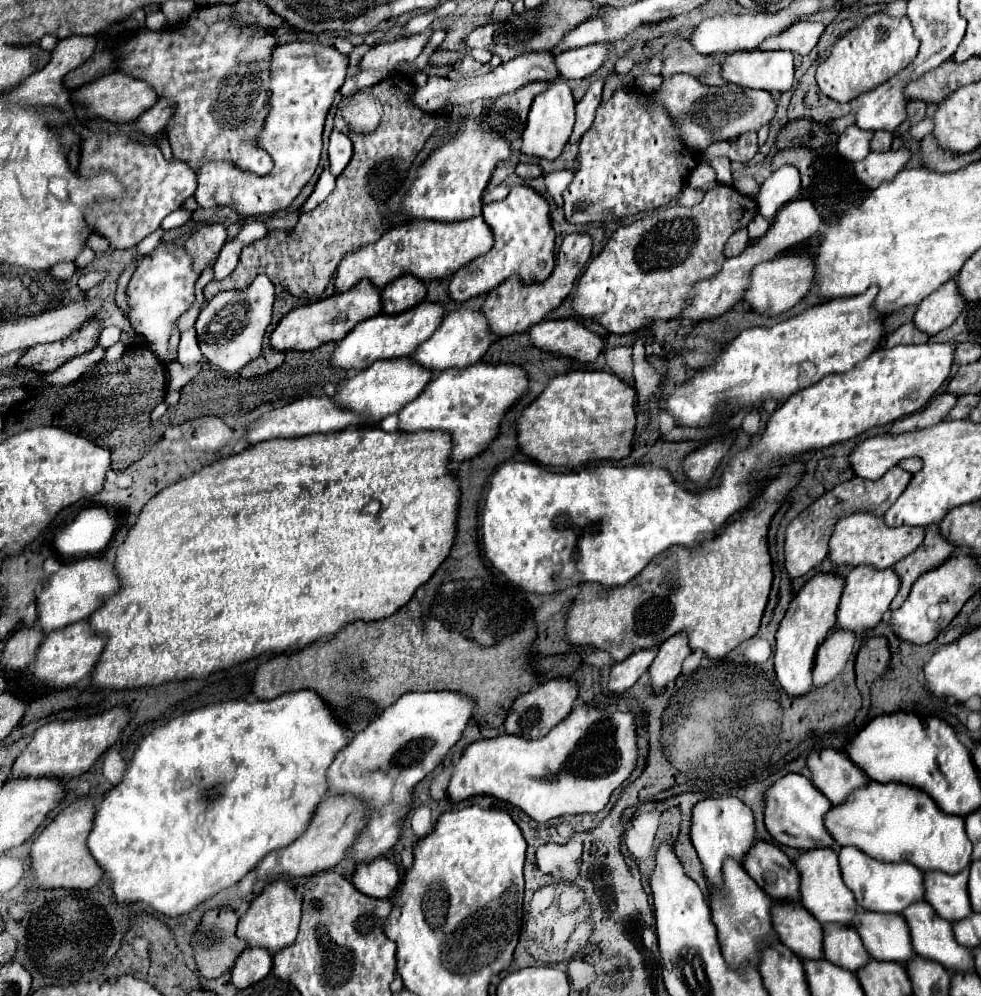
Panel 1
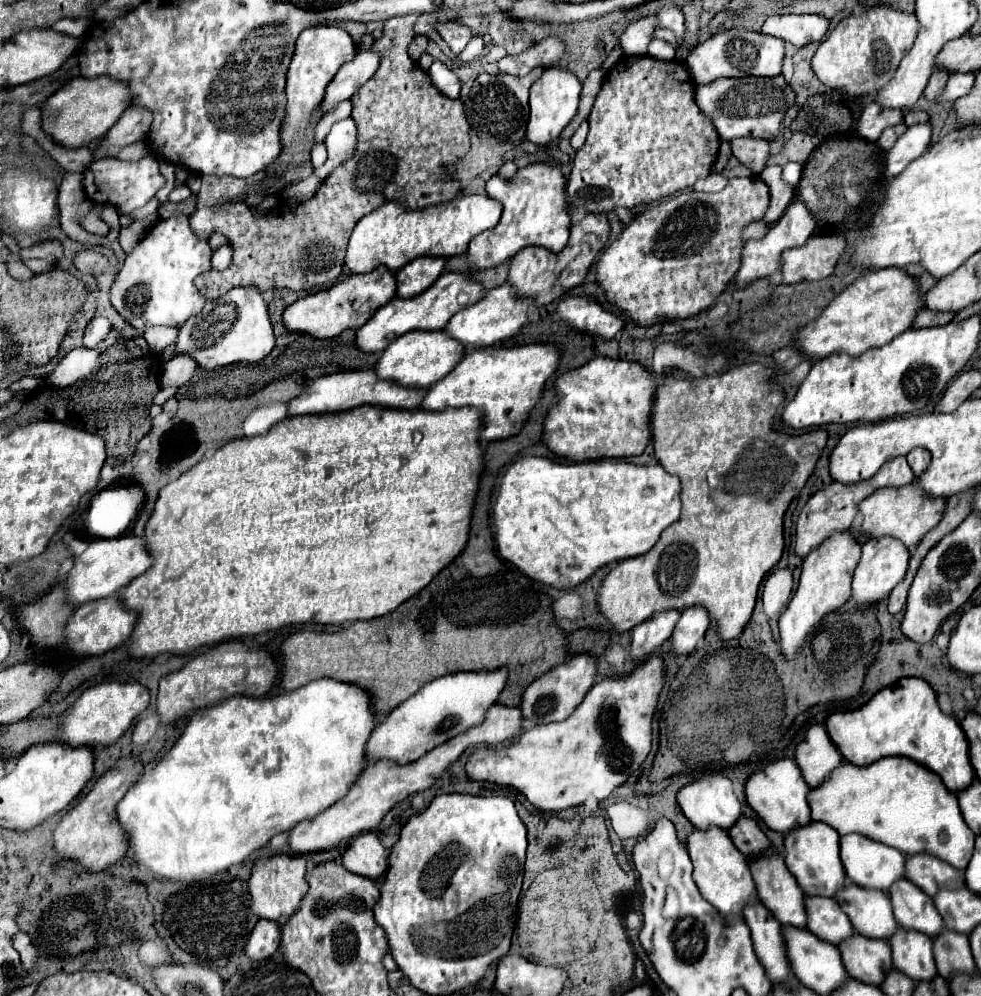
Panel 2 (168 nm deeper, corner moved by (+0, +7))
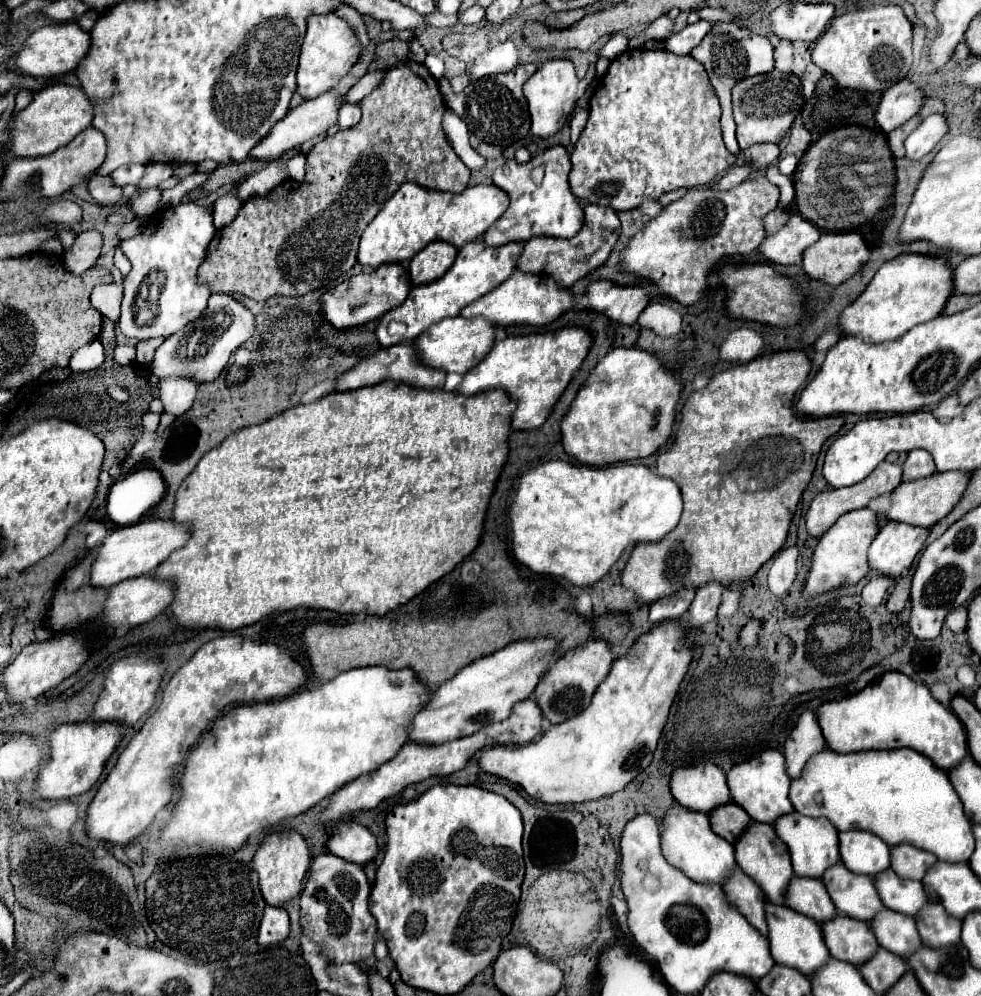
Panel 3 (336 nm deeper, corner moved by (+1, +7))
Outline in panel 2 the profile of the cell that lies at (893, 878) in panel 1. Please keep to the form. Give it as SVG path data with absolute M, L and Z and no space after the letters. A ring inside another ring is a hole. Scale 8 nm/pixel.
M843 835L841 837L841 861L851 883L861 885L863 889L889 891L889 887L905 877L905 855L893 847L871 841L863 835Z

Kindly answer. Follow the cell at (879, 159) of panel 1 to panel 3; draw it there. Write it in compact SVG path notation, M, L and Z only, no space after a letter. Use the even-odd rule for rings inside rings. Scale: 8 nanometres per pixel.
M944 115L926 117L906 139L906 159L922 159L950 131Z

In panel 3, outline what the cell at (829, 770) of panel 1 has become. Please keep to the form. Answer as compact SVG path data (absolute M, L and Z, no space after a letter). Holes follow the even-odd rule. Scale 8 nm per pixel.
M804 711L794 729L790 731L786 745L784 745L784 757L786 757L786 773L796 779L800 777L804 763L810 759L810 755L820 753L826 749L826 741L822 737L822 731L818 727L816 715L812 711Z

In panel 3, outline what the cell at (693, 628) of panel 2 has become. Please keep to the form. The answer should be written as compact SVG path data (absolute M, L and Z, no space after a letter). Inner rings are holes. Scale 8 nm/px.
M716 581L698 587L696 597L694 597L692 605L690 605L690 625L694 625L696 629L702 629L704 623L716 619L716 611L720 607L724 589L726 587L722 587Z

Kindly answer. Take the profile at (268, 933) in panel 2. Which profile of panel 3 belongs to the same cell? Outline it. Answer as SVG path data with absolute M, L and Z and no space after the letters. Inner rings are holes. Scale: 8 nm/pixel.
M266 905L264 917L258 929L258 943L262 947L282 943L288 937L288 933L290 933L290 919L288 919L286 909Z

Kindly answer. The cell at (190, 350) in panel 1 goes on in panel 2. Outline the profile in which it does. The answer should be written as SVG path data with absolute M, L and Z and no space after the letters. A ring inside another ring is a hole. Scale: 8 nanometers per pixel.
M179 353L175 355L169 363L163 365L163 373L161 373L161 385L175 385L177 389L183 389L189 385L193 373L197 369L197 363L193 361L193 357L189 357L187 353Z

